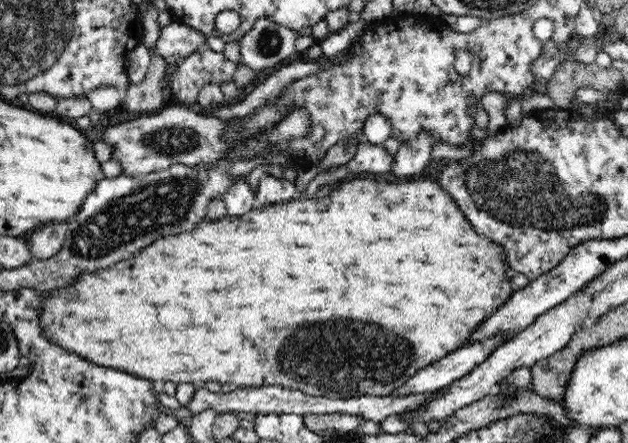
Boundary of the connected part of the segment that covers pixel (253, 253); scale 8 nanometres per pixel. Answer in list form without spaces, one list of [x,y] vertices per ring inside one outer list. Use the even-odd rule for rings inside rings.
[[[355,178],[340,182],[325,197],[297,197],[264,208],[255,207],[247,214],[225,215],[215,222],[205,217],[202,221],[203,226],[199,226],[199,230],[191,230],[191,234],[171,234],[171,238],[159,238],[155,246],[141,250],[135,258],[131,258],[131,262],[119,262],[119,266],[99,270],[99,274],[83,274],[83,278],[67,290],[55,290],[55,294],[43,292],[45,308],[41,312],[41,327],[46,337],[97,366],[115,367],[161,383],[168,380],[176,384],[190,382],[197,387],[209,381],[221,384],[234,382],[237,387],[279,385],[332,399],[387,396],[395,389],[403,388],[418,370],[465,346],[470,334],[511,296],[509,278],[505,276],[507,266],[503,264],[505,251],[500,244],[495,244],[486,236],[479,236],[469,218],[457,209],[455,200],[445,193],[437,180],[415,182],[411,179],[395,184]],[[291,334],[293,348],[285,348]]]

